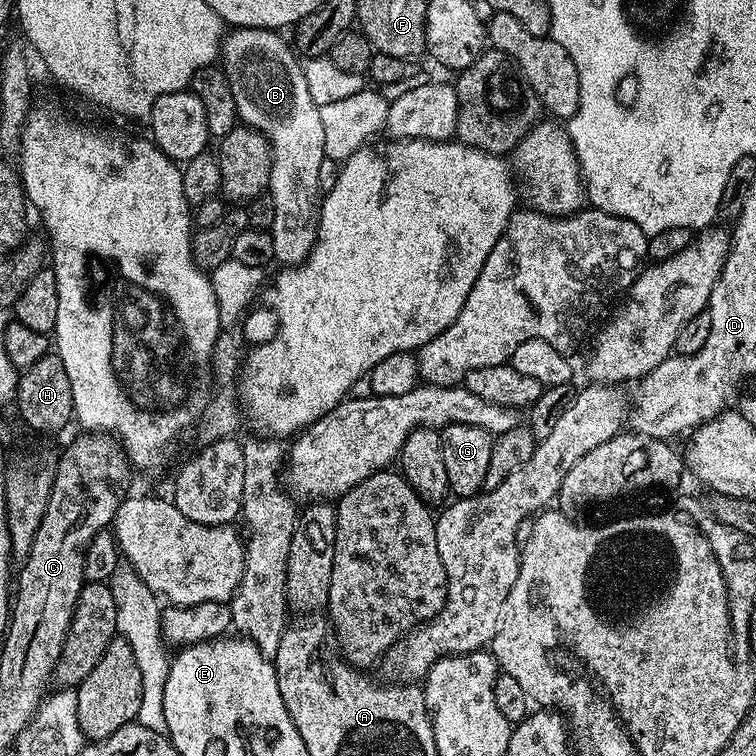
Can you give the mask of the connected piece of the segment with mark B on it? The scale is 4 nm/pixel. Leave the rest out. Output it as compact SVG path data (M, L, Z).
M232 28L221 43L218 60L226 78L230 78L230 91L234 94L237 117L247 127L257 128L272 147L268 192L276 211L270 229L274 257L277 261L281 260L281 265L295 266L304 263L316 244L322 203L322 193L318 186L318 166L322 166L326 157L323 150L322 120L319 118L321 105L316 104L310 96L305 65L298 59L293 45L289 41L287 44L280 36L283 35L279 31L270 28Z

